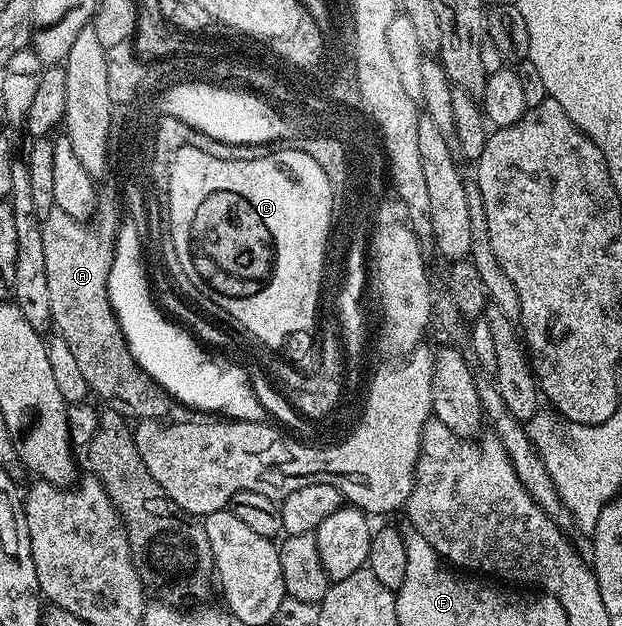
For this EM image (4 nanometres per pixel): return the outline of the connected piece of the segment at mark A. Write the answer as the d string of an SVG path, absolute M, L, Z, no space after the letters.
M106 206L102 222L87 232L83 229L84 222L77 222L68 212L57 208L41 219L52 308L50 321L57 337L68 340L68 348L72 348L80 372L88 380L90 394L97 395L105 409L120 412L127 420L161 422L171 417L172 399L132 356L118 314L109 303L108 276L117 240L118 213L116 206Z

